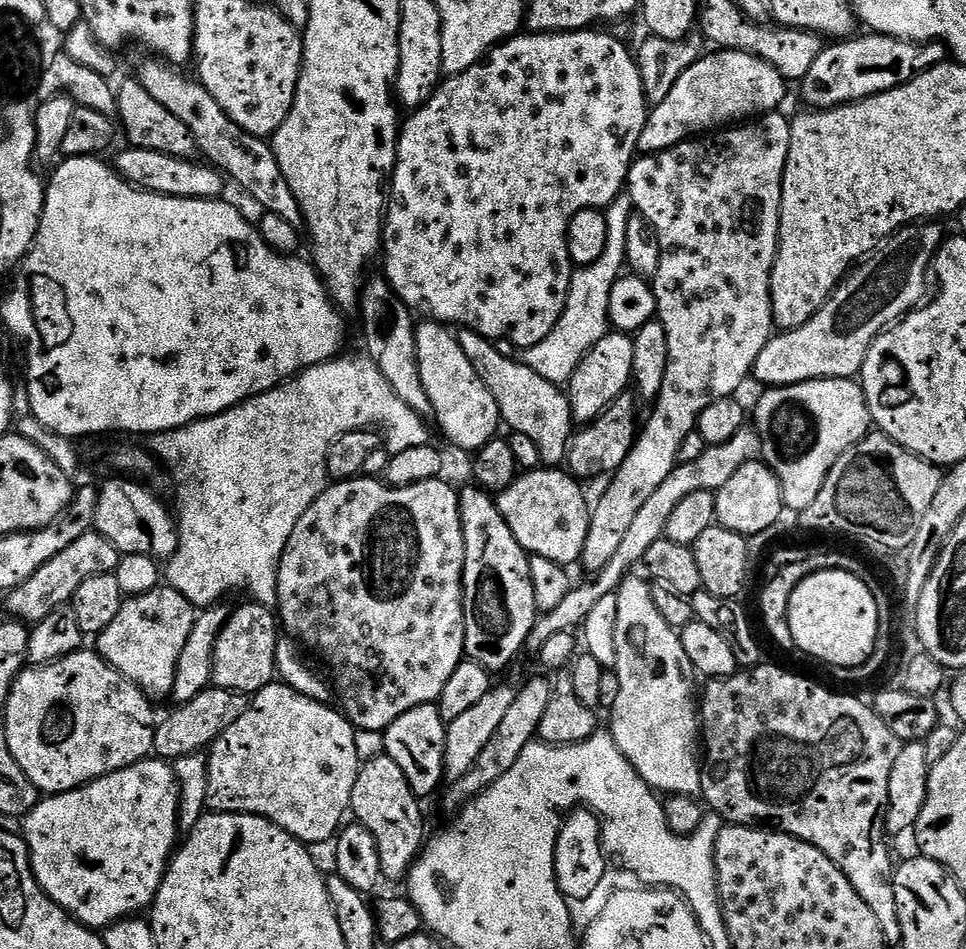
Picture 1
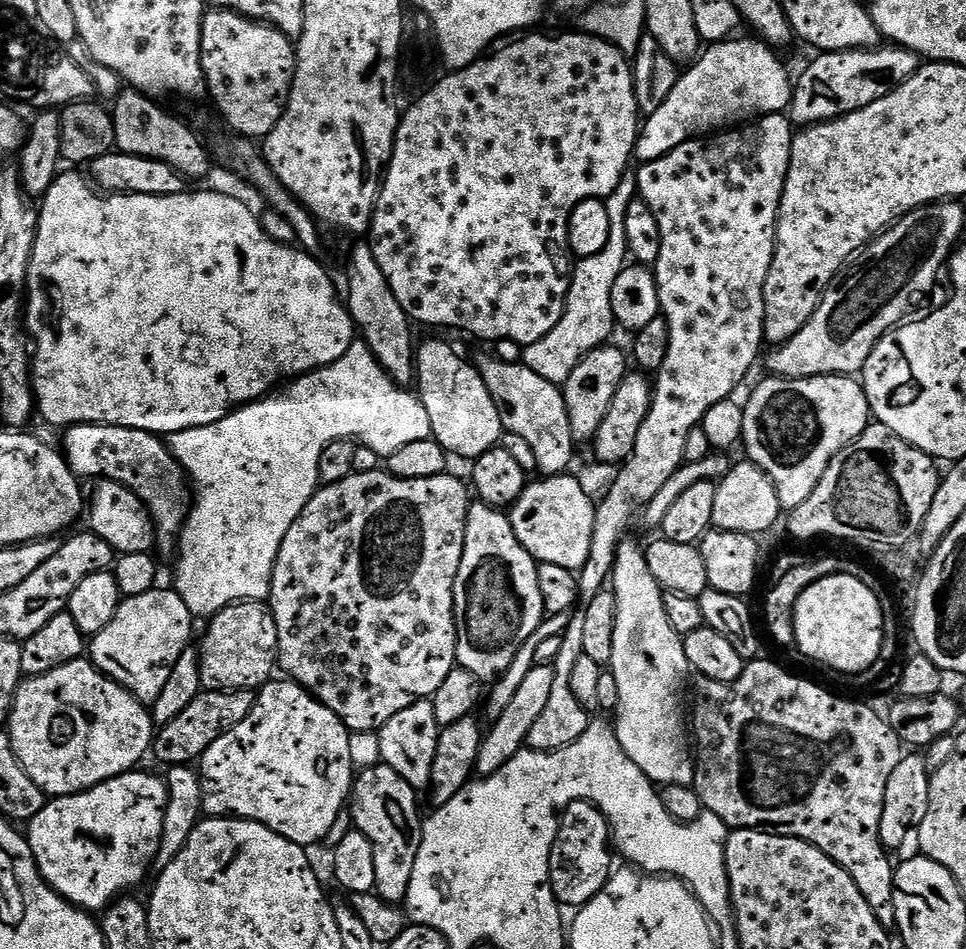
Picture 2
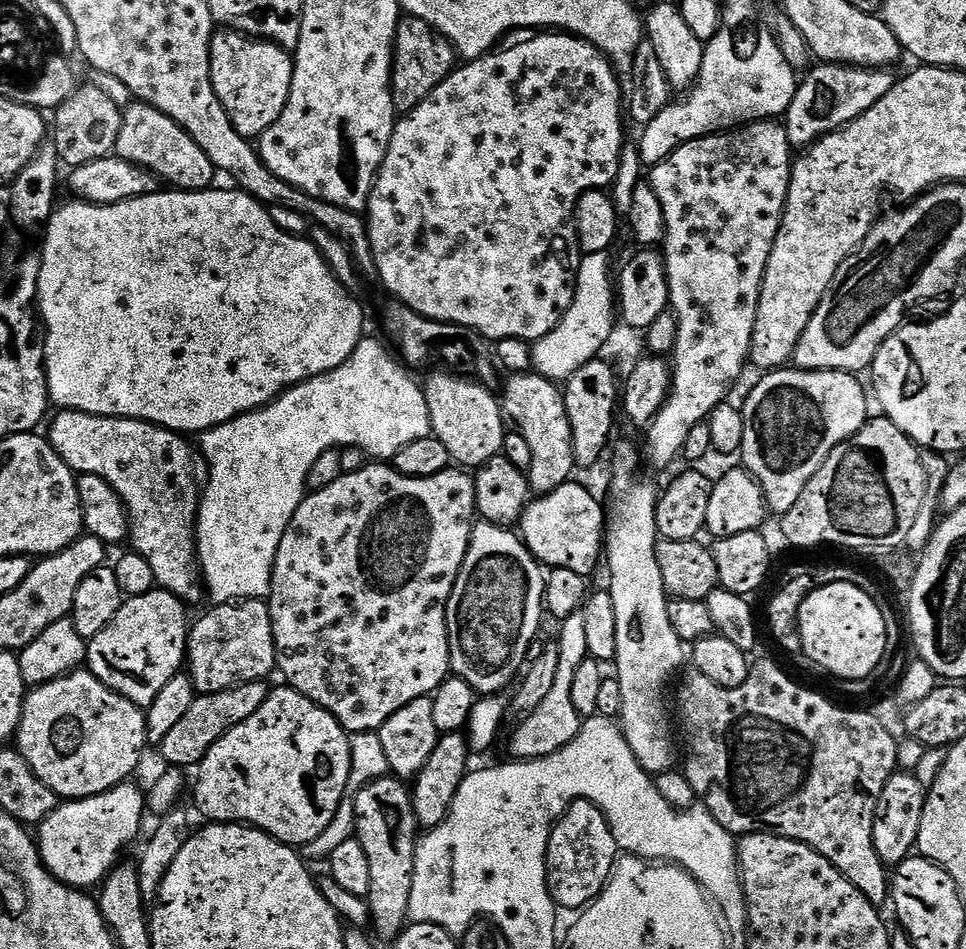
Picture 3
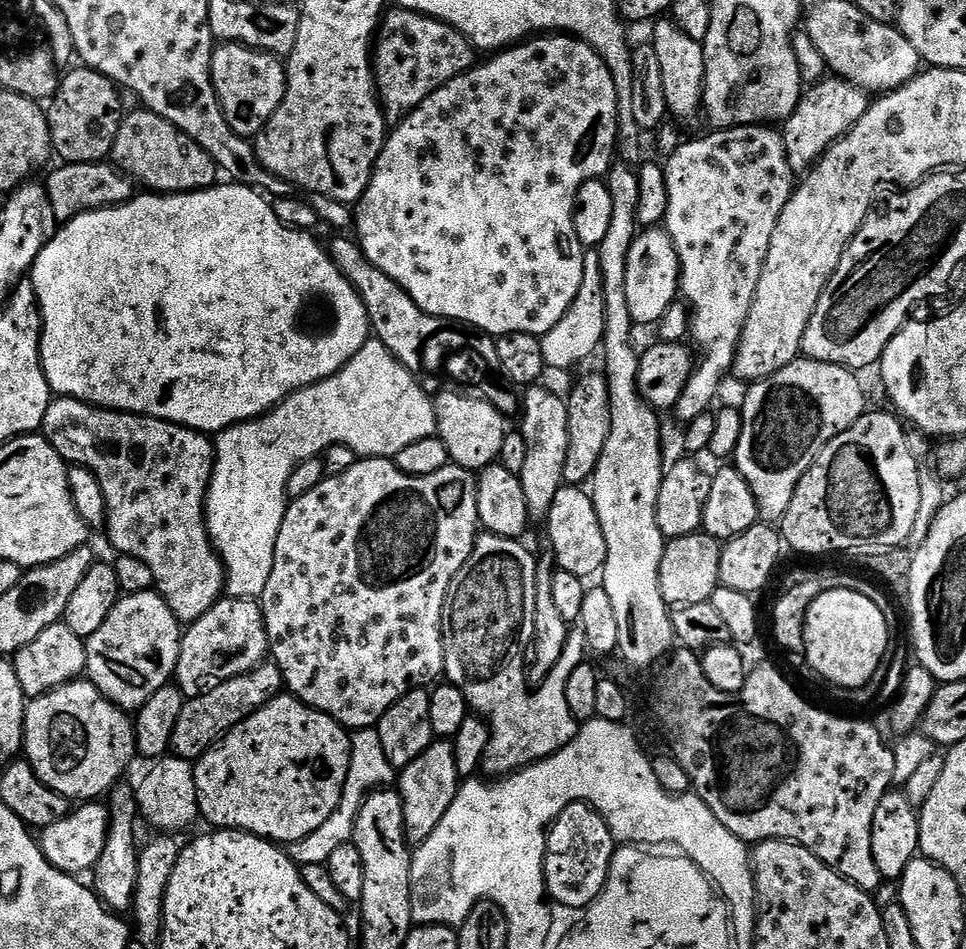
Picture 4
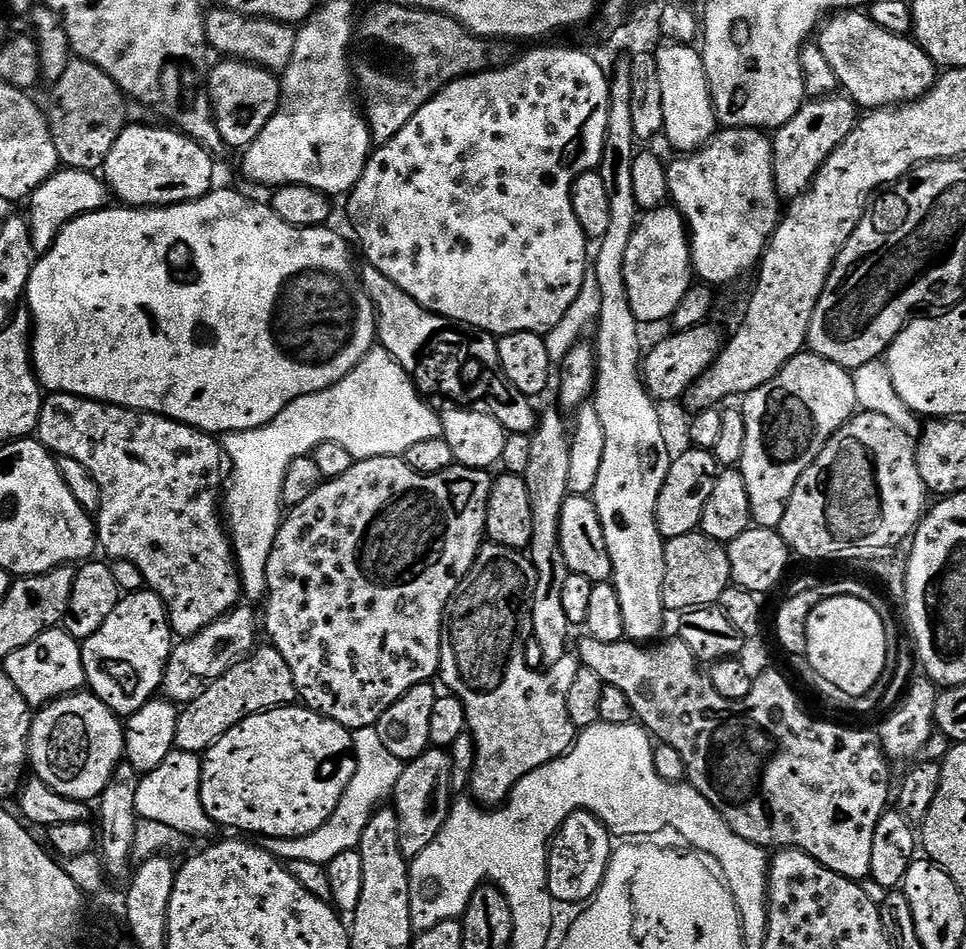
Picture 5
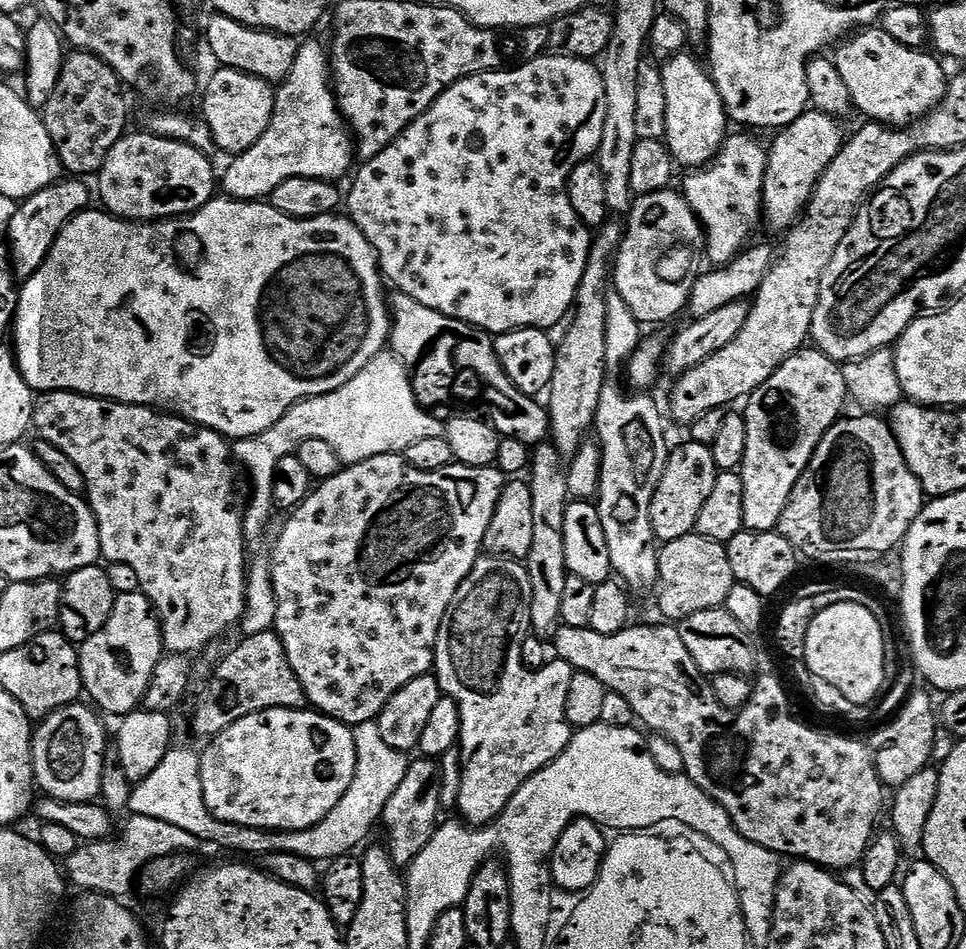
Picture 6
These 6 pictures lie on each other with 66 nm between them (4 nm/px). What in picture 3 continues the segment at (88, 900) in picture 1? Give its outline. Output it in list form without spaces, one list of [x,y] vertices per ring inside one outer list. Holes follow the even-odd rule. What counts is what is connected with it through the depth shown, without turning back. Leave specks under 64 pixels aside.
[[[132,782],[117,784],[97,796],[61,803],[38,825],[38,847],[44,867],[69,888],[95,889],[117,863],[116,855],[139,834],[144,816],[145,793],[139,792]]]

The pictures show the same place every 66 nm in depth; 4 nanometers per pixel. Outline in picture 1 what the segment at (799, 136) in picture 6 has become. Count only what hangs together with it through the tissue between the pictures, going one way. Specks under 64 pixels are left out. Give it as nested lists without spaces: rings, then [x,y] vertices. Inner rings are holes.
[[[858,34],[853,38],[829,43],[814,58],[810,74],[802,81],[804,100],[809,109],[823,110],[840,108],[843,104],[856,104],[871,96],[877,96],[909,84],[915,76],[928,68],[935,68],[946,60],[943,44],[933,42],[926,45],[912,43],[911,40],[899,40],[893,36],[879,34]]]

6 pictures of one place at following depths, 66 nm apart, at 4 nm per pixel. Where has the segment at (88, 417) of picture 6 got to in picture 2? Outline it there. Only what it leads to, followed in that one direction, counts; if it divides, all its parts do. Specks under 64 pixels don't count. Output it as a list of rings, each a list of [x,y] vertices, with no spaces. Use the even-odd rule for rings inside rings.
[[[74,424],[62,436],[63,455],[81,477],[113,480],[126,486],[148,508],[152,516],[154,540],[162,551],[177,547],[178,537],[188,522],[194,503],[190,481],[184,468],[176,461],[172,449],[159,435],[146,430],[105,424]]]

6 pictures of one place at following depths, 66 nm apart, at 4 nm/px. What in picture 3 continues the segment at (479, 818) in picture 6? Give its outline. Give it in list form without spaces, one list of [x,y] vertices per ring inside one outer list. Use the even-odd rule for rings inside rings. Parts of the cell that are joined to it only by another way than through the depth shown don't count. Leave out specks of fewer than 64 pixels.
[[[473,523],[468,553],[460,567],[452,596],[448,599],[448,645],[451,675],[461,676],[481,697],[503,693],[508,688],[507,684],[521,675],[537,639],[540,619],[546,616],[544,577],[536,557],[515,531],[503,524]],[[578,611],[569,620],[563,621],[560,632],[560,644],[558,643],[558,655],[560,661],[556,667],[556,677],[550,690],[546,694],[546,700],[542,706],[527,713],[524,720],[512,732],[508,740],[508,748],[517,760],[537,760],[539,756],[549,756],[558,750],[562,750],[580,732],[582,718],[578,710],[574,710],[574,702],[570,698],[570,682],[574,678],[574,670],[582,666],[582,662],[589,659],[586,646],[586,622],[583,611]]]

